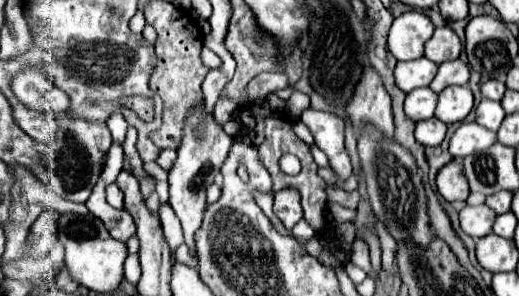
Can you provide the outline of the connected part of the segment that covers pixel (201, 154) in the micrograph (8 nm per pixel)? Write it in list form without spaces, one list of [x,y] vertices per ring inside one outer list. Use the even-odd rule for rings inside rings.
[[[200,101],[190,117],[184,121],[184,137],[176,151],[176,159],[170,167],[170,205],[176,213],[176,217],[182,223],[184,229],[184,241],[194,251],[194,233],[202,223],[202,215],[206,209],[206,187],[214,181],[214,177],[220,173],[220,165],[228,155],[232,137],[224,133],[224,129],[216,123],[214,117],[204,115],[204,101]],[[204,123],[204,137],[196,137],[196,127]]]

